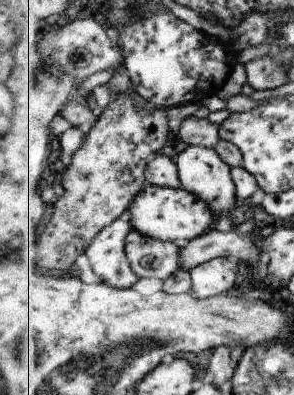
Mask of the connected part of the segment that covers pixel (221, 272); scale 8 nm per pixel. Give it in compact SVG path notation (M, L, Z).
M228 258L210 260L188 272L192 283L189 292L200 300L228 292L238 278L238 266Z

